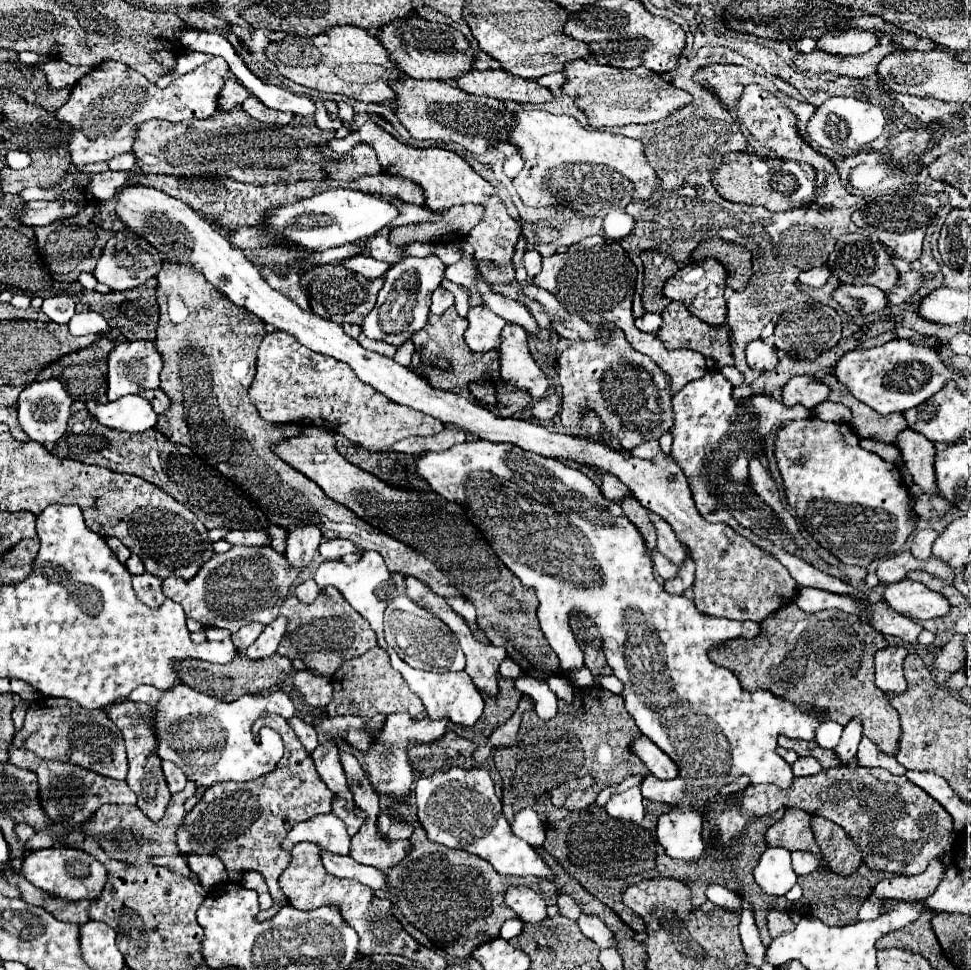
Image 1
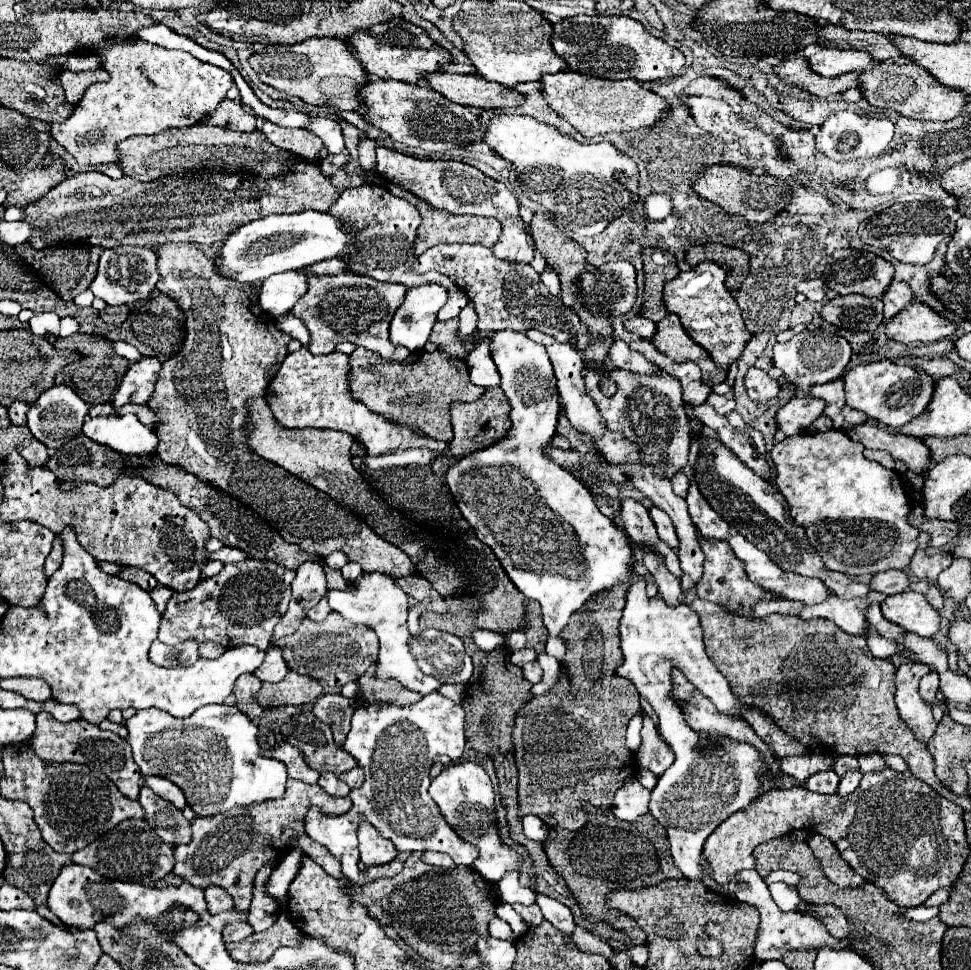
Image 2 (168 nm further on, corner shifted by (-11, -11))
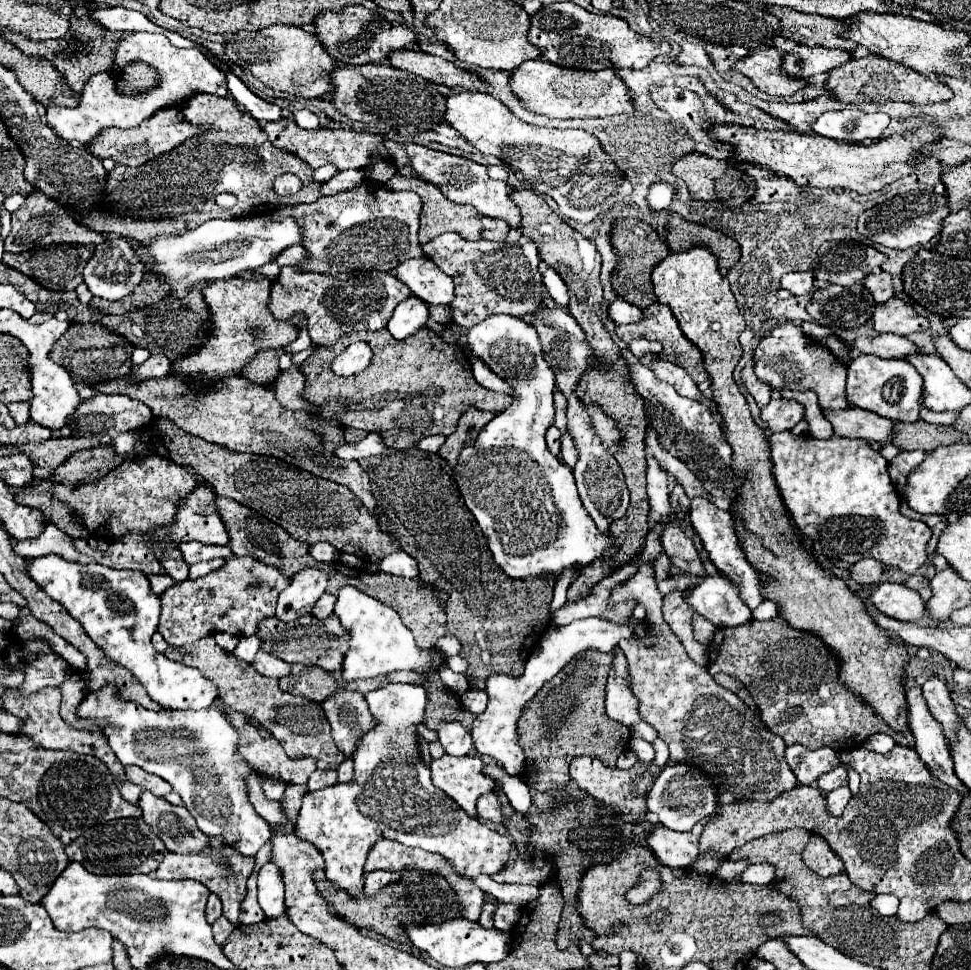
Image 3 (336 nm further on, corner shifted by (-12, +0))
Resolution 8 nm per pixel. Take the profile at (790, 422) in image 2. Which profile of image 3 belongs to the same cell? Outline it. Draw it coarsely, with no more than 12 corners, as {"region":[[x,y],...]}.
{"region":[[771,399],[761,419],[773,433],[791,429],[805,415],[793,399]]}

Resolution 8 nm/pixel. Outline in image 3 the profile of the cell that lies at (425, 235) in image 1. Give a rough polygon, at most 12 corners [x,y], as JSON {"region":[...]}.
{"region":[[395,173],[385,185],[421,197],[419,241],[445,231],[505,241],[509,225],[459,205],[423,179]]}

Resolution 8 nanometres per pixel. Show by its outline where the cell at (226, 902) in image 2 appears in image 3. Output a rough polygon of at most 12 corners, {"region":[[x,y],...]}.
{"region":[[211,893],[207,901],[207,921],[221,915],[221,899]]}

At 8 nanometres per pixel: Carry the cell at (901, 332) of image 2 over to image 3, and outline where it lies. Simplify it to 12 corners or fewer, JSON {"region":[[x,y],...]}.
{"region":[[899,297],[877,305],[873,327],[879,333],[911,335],[929,327]]}

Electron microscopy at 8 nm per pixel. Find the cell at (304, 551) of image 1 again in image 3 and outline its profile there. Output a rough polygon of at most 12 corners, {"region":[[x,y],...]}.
{"region":[[305,567],[281,591],[277,619],[295,621],[325,593],[327,573]]}

